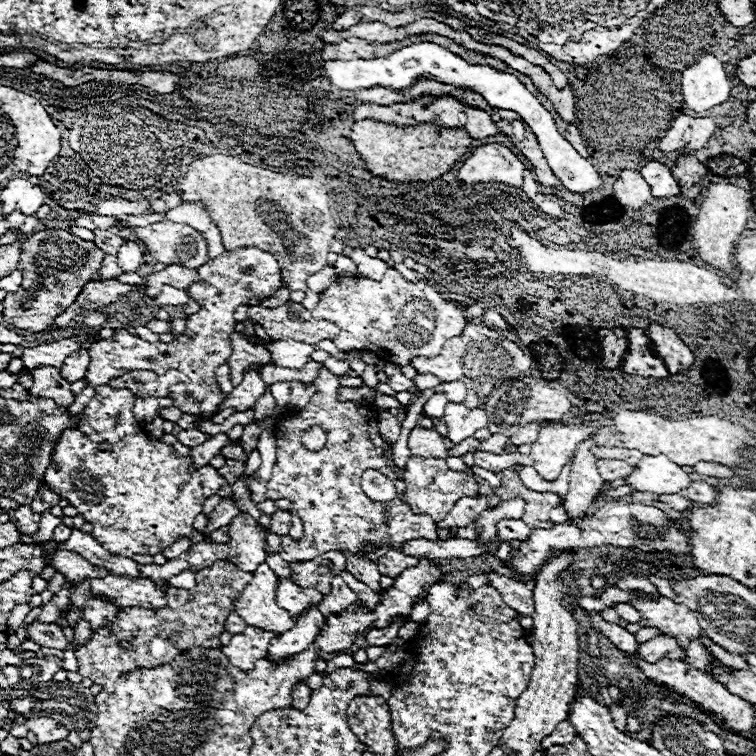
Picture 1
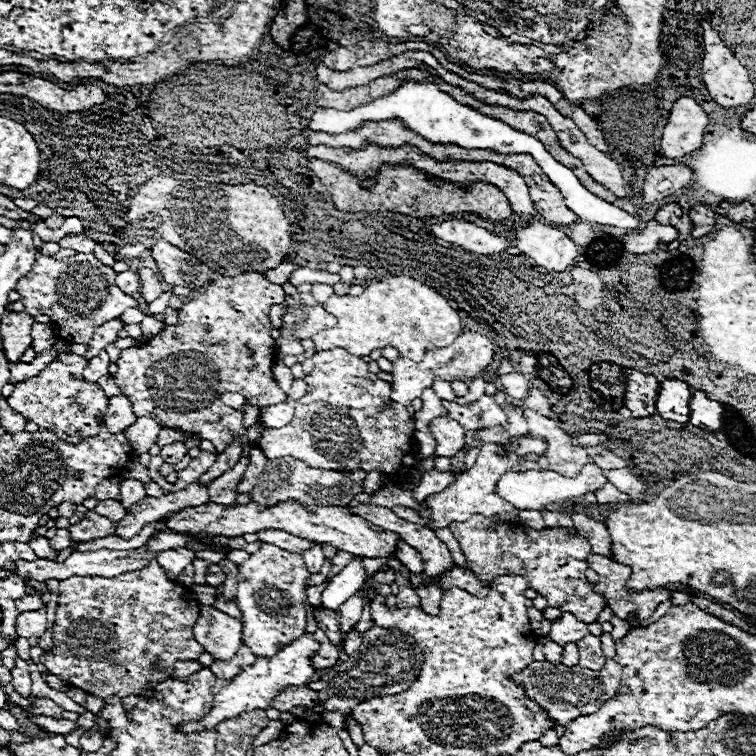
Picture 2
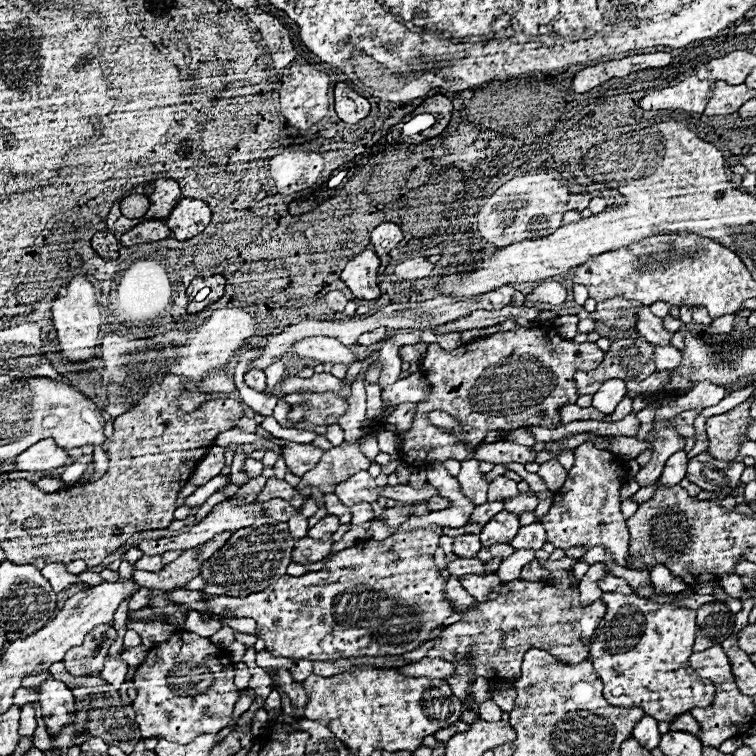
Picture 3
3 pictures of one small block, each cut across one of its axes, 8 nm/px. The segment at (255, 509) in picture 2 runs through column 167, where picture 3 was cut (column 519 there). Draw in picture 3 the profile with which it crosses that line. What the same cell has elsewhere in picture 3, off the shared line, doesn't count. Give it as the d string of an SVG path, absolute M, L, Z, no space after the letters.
M500 512L498 516L494 516L494 520L490 520L490 524L486 524L482 528L480 542L482 546L492 546L492 544L510 544L510 540L518 534L520 530L520 522L518 516L510 514L510 512Z

